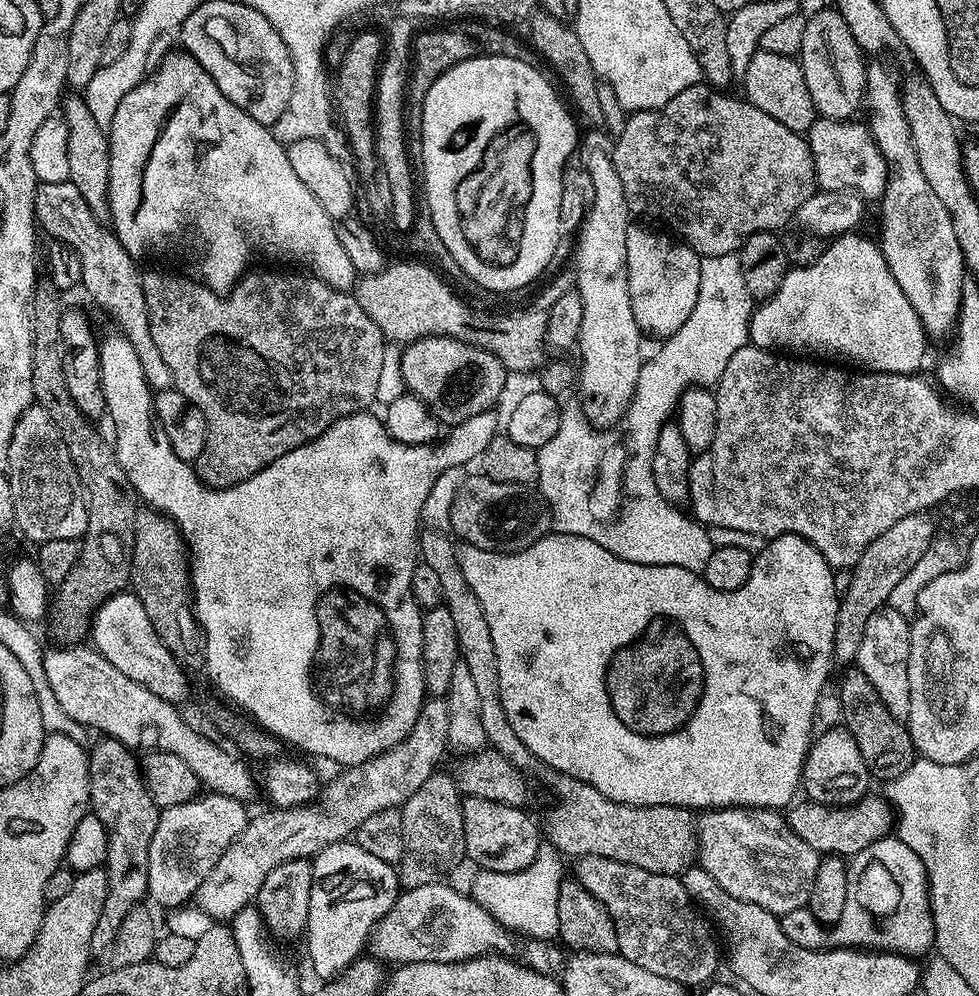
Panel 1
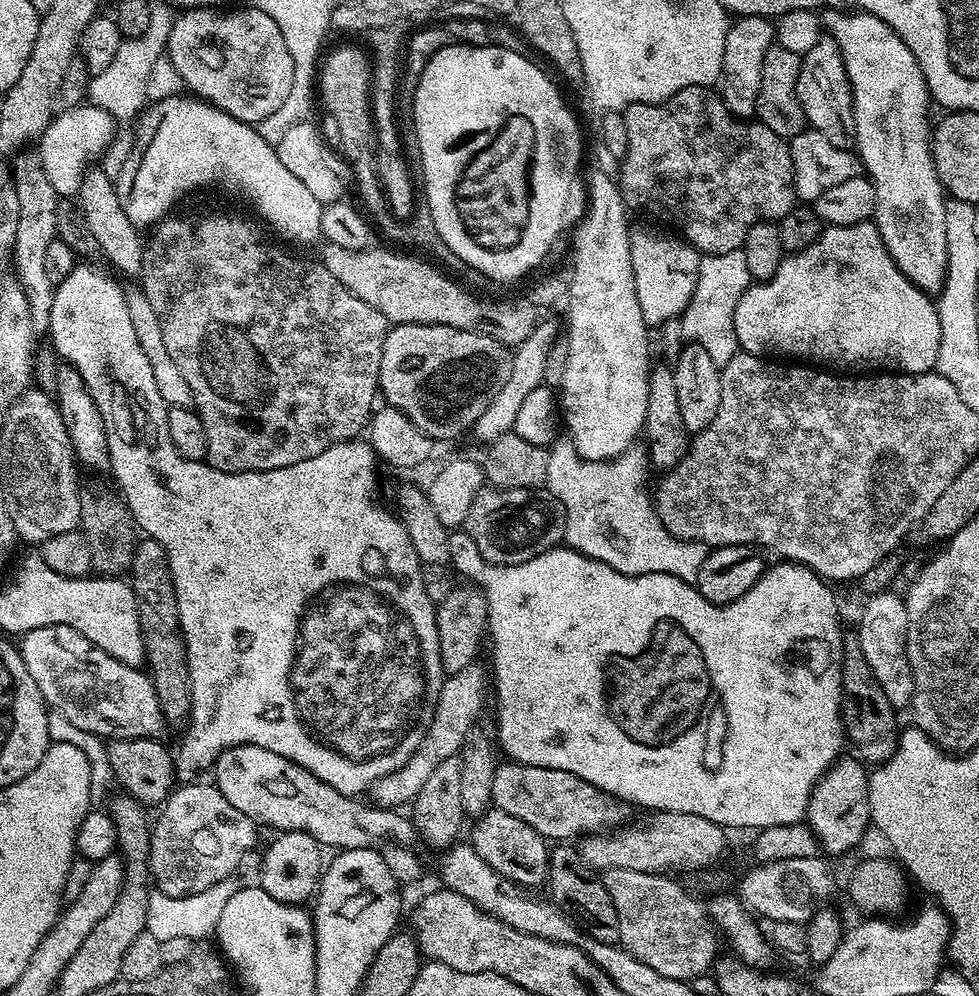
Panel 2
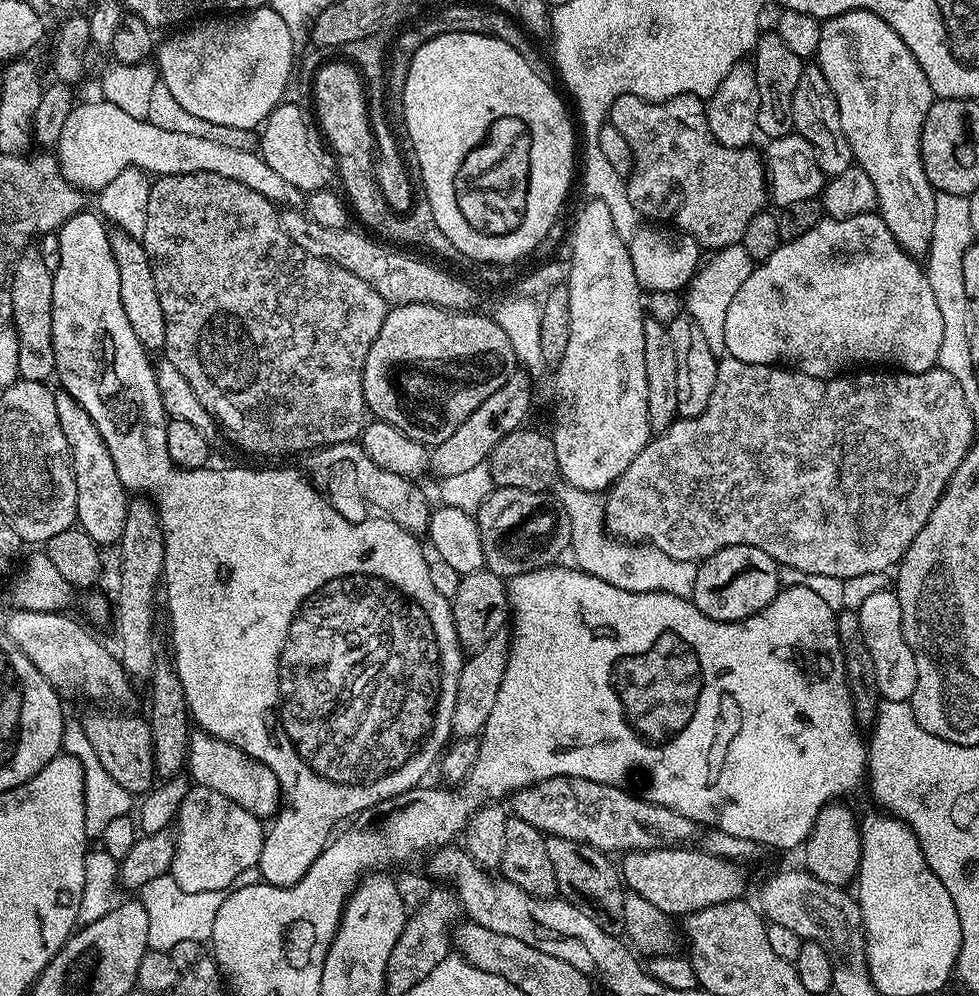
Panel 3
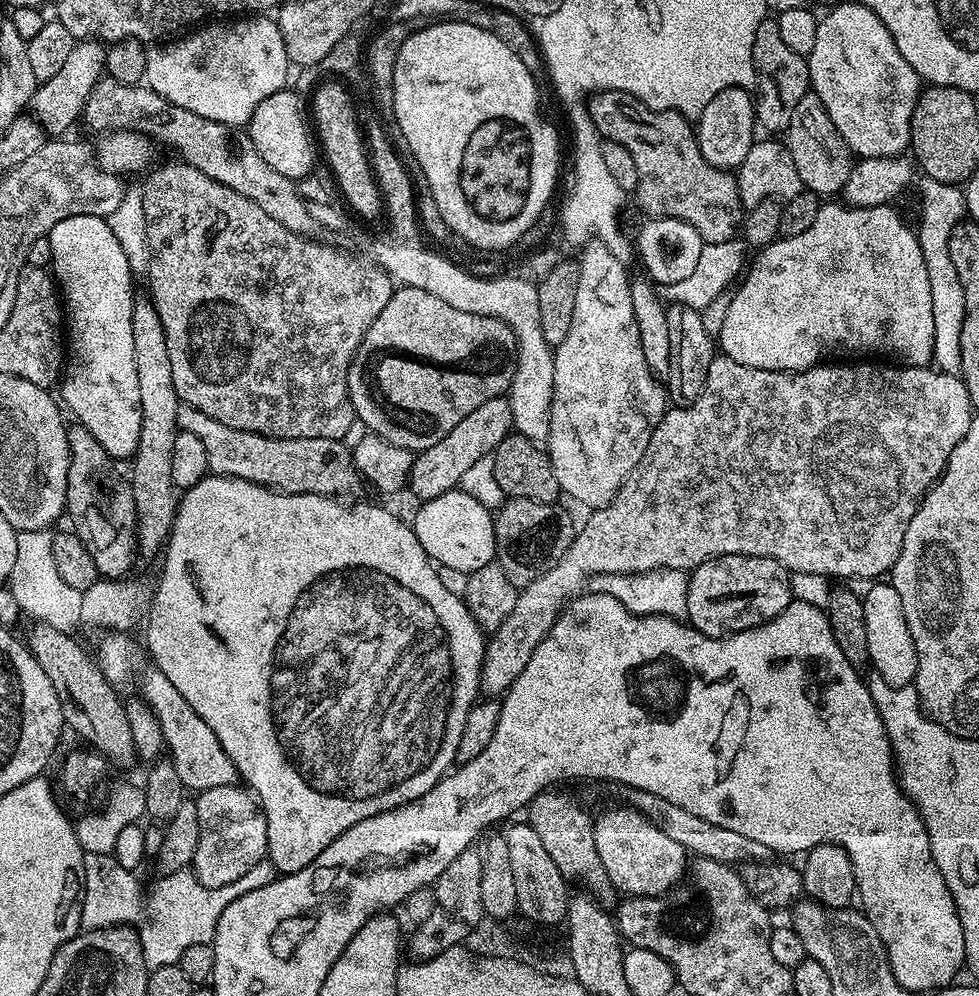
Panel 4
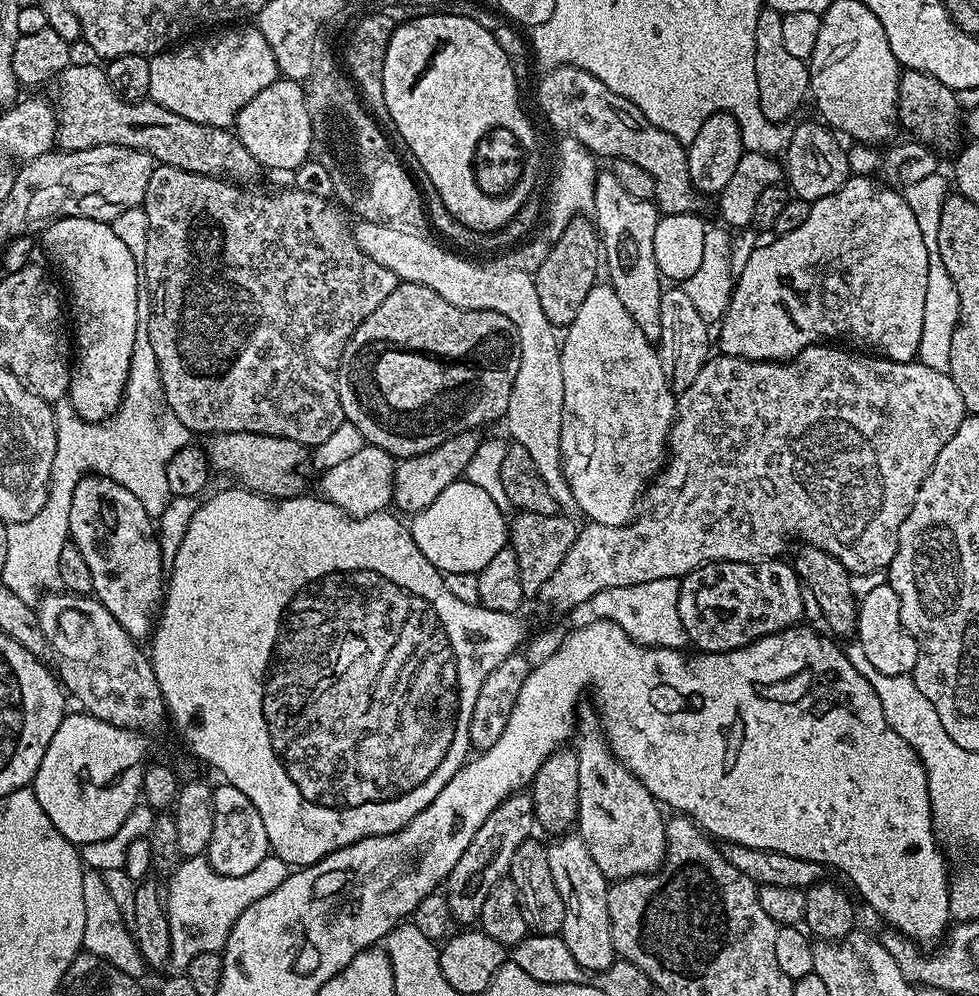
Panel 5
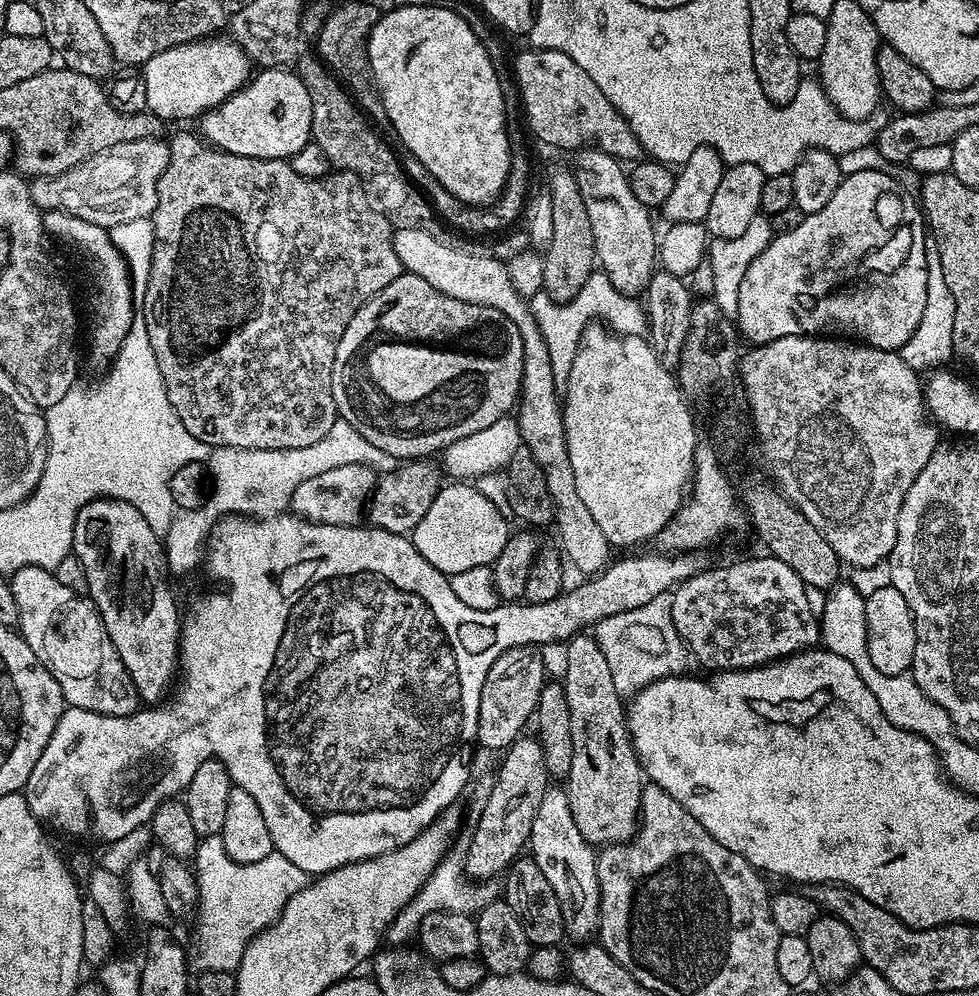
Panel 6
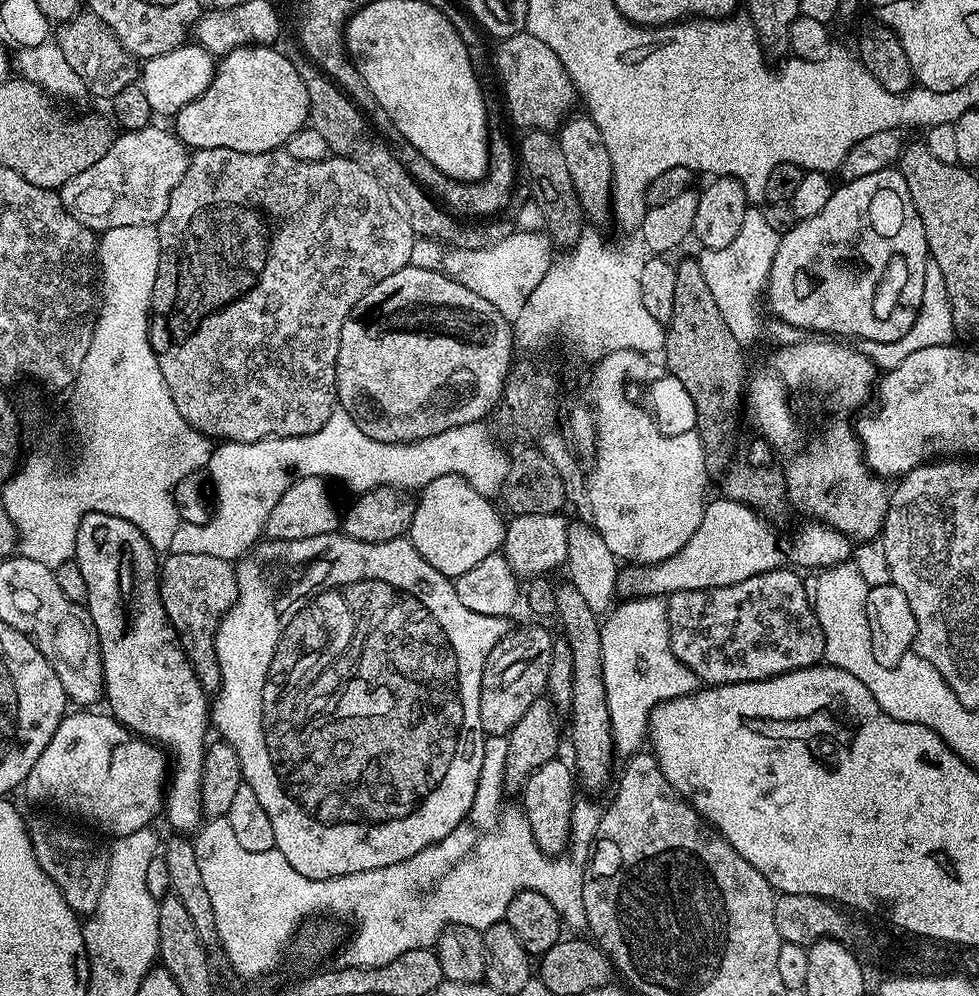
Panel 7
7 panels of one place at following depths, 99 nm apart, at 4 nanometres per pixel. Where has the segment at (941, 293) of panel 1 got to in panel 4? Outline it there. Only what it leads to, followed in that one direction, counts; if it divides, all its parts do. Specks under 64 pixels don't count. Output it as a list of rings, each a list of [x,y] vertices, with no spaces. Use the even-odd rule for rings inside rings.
[[[859,2],[840,4],[819,17],[818,39],[806,57],[811,91],[822,98],[830,122],[857,157],[898,156],[910,148],[914,106],[920,101],[920,76],[898,54],[890,30]]]

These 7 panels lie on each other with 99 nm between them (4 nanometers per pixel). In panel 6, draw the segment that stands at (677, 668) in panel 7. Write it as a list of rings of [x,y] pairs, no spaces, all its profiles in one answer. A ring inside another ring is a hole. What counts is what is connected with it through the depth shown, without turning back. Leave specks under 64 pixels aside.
[[[672,592],[658,594],[638,610],[602,618],[594,626],[594,635],[602,654],[606,654],[606,662],[610,662],[614,686],[621,694],[635,693],[667,676],[683,676],[697,667],[672,621]]]

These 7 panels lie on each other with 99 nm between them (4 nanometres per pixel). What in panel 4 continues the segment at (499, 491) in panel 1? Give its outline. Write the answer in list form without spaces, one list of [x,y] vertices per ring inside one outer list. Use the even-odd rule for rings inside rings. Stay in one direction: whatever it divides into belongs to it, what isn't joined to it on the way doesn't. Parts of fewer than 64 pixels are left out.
[[[514,496],[505,499],[495,513],[490,533],[491,539],[496,539],[494,560],[502,566],[502,570],[506,570],[506,578],[514,582],[517,590],[546,574],[546,570],[550,570],[550,566],[554,566],[558,558],[566,554],[570,542],[575,538],[577,521],[572,521],[571,514],[560,507],[559,503],[534,502],[530,498]]]

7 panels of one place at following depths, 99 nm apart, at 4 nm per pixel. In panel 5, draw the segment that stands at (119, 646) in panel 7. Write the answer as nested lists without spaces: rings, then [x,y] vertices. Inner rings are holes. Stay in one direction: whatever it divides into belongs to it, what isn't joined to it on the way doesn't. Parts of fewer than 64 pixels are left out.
[[[89,474],[82,477],[78,486],[74,486],[74,498],[70,502],[71,543],[82,550],[82,558],[86,558],[86,566],[90,566],[90,574],[94,578],[92,592],[110,614],[122,626],[126,635],[140,642],[153,631],[158,613],[166,595],[166,565],[160,554],[160,541],[154,535],[154,520],[146,514],[146,506],[126,490],[126,486],[118,486],[105,476]]]

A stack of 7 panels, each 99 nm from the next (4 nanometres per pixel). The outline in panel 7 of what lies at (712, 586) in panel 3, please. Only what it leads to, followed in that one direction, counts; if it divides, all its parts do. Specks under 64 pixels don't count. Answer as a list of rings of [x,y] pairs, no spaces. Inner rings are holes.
[[[781,566],[754,574],[754,578],[746,578],[746,582],[734,582],[734,586],[672,593],[667,597],[668,637],[674,654],[708,686],[769,680],[771,676],[786,676],[799,668],[812,668],[821,663],[824,660],[822,626],[812,607],[809,589],[804,589],[799,575],[799,571]]]

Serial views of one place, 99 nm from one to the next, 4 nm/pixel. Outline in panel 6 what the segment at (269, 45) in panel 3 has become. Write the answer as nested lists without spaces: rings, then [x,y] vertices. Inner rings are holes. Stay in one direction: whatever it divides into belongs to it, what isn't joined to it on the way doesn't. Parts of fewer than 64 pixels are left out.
[[[220,38],[194,40],[191,44],[167,48],[142,65],[148,111],[160,121],[199,118],[248,83],[254,72],[248,53],[231,38],[216,39]]]

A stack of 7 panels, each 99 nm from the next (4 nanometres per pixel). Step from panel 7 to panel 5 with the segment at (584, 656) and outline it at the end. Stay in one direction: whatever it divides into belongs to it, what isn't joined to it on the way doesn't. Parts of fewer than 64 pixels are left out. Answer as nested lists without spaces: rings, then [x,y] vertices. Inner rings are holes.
[[[599,715],[579,717],[578,736],[581,740],[577,739],[574,744],[578,758],[578,814],[575,827],[584,839],[586,850],[590,850],[590,858],[598,862],[598,870],[602,870],[609,881],[615,882],[656,871],[664,862],[668,843],[664,834],[665,821],[660,820],[658,801],[613,754],[601,728]]]

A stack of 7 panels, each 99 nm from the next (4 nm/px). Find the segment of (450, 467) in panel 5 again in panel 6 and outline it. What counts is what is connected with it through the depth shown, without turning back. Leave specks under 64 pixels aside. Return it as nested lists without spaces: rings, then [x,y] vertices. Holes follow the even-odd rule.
[[[417,458],[407,462],[397,463],[395,468],[389,468],[377,479],[376,489],[366,509],[366,520],[373,528],[390,530],[390,534],[408,536],[422,522],[426,510],[430,510],[430,502],[440,493],[442,487],[442,472],[432,465],[428,458]]]

